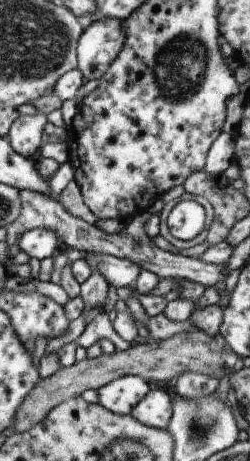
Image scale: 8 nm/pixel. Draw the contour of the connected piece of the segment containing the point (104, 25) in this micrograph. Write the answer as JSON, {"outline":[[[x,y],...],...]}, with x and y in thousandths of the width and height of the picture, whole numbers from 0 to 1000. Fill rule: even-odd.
{"outline":[[[392,35],[344,54],[304,93],[304,148],[332,174],[392,171],[484,111],[496,67],[480,43]]]}

